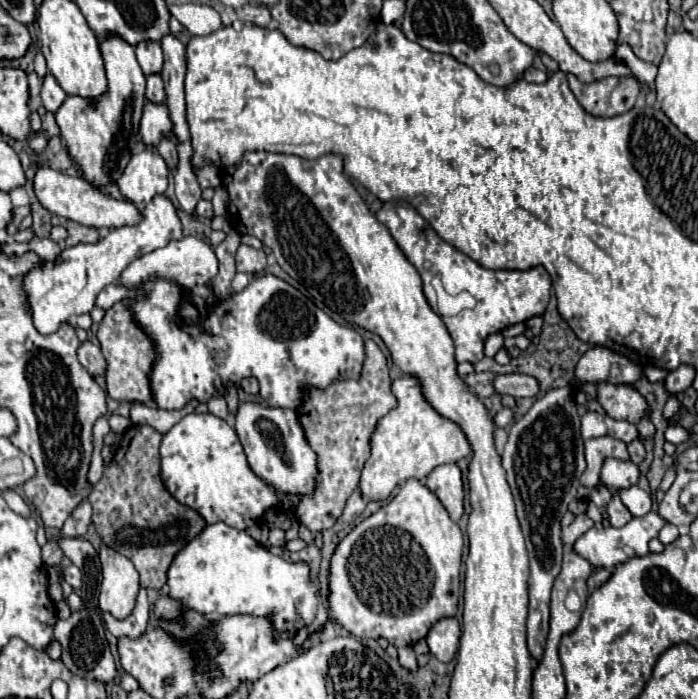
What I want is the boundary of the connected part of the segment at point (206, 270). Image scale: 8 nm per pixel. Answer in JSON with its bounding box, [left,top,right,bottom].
[122,237,218,291]

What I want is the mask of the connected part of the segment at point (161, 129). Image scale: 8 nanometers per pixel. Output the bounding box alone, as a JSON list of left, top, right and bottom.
[140,103,172,145]

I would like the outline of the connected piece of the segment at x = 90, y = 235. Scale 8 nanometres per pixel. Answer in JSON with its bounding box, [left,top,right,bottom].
[66,221,98,245]

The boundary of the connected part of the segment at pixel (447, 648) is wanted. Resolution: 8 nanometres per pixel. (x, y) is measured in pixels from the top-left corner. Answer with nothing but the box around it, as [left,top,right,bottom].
[426,617,460,663]

